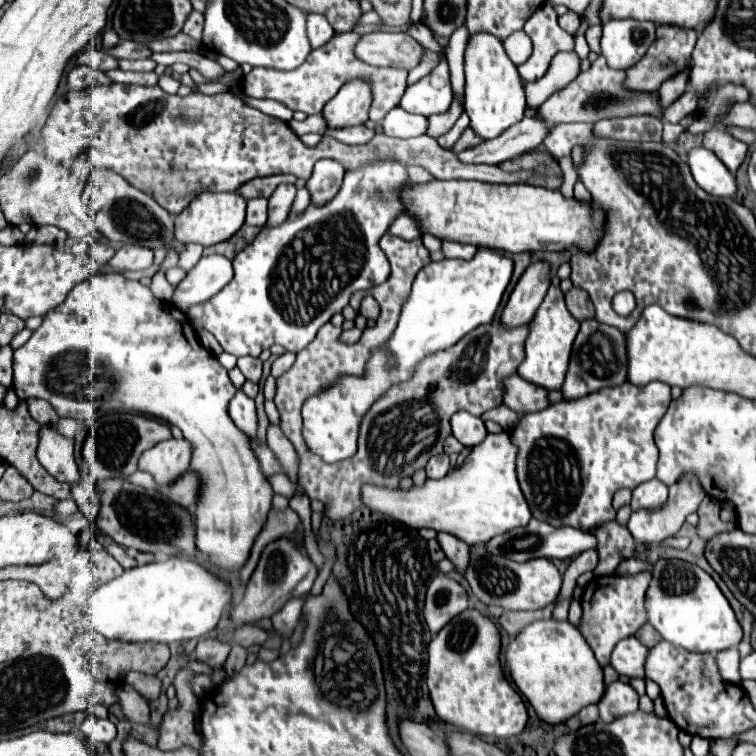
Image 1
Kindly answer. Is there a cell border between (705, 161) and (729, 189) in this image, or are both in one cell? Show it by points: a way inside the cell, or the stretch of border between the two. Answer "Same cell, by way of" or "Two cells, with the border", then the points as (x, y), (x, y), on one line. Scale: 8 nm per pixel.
Same cell, by way of (721, 174)

